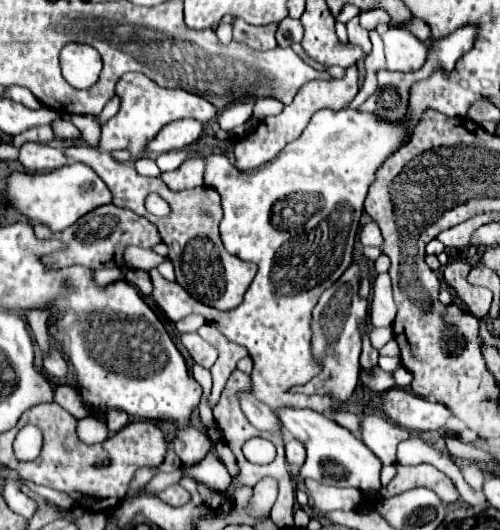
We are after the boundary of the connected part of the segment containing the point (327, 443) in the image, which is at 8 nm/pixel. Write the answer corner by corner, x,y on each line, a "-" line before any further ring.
282,408
278,410
282,426
294,434
306,448
306,462
298,472
298,480
318,480
332,486
352,486
358,490
380,490
380,460
370,452
370,448
352,438
352,432
330,420
328,416
312,410

